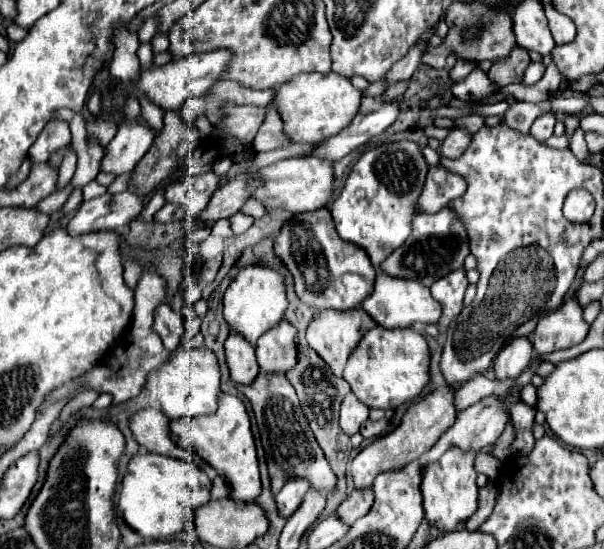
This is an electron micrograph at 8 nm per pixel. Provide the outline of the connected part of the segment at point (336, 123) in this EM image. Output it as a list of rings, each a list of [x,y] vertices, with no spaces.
[[[298,74],[296,78],[290,78],[284,82],[284,86],[274,88],[274,100],[282,122],[284,122],[284,134],[296,142],[296,144],[316,144],[330,136],[336,136],[352,118],[356,116],[356,110],[360,108],[362,92],[356,90],[348,78],[340,78],[340,74]]]

